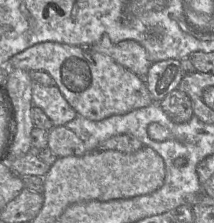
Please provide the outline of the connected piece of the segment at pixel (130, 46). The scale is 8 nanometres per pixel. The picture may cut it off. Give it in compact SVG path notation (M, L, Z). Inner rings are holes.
M104 36L98 43L90 46L90 49L109 56L116 63L143 79L152 64L145 48L135 40L113 43L107 36Z

